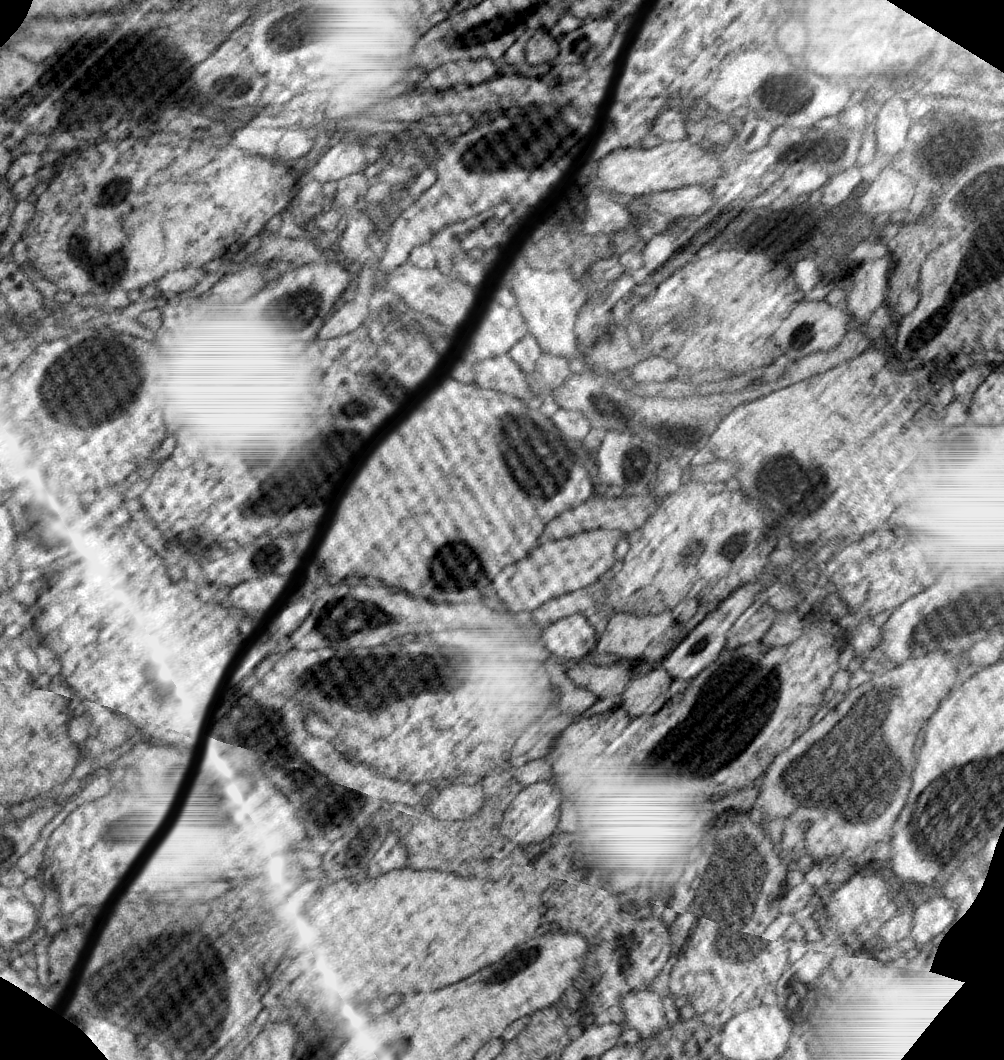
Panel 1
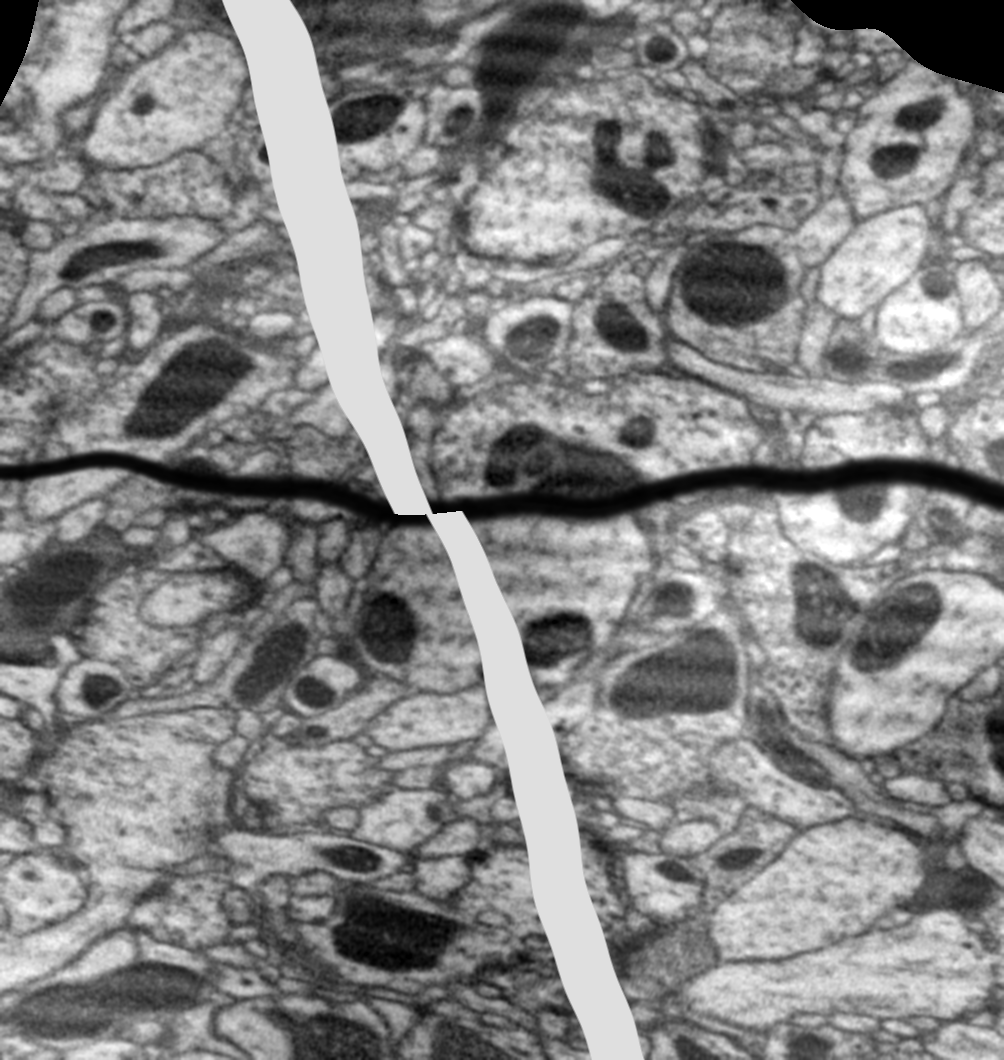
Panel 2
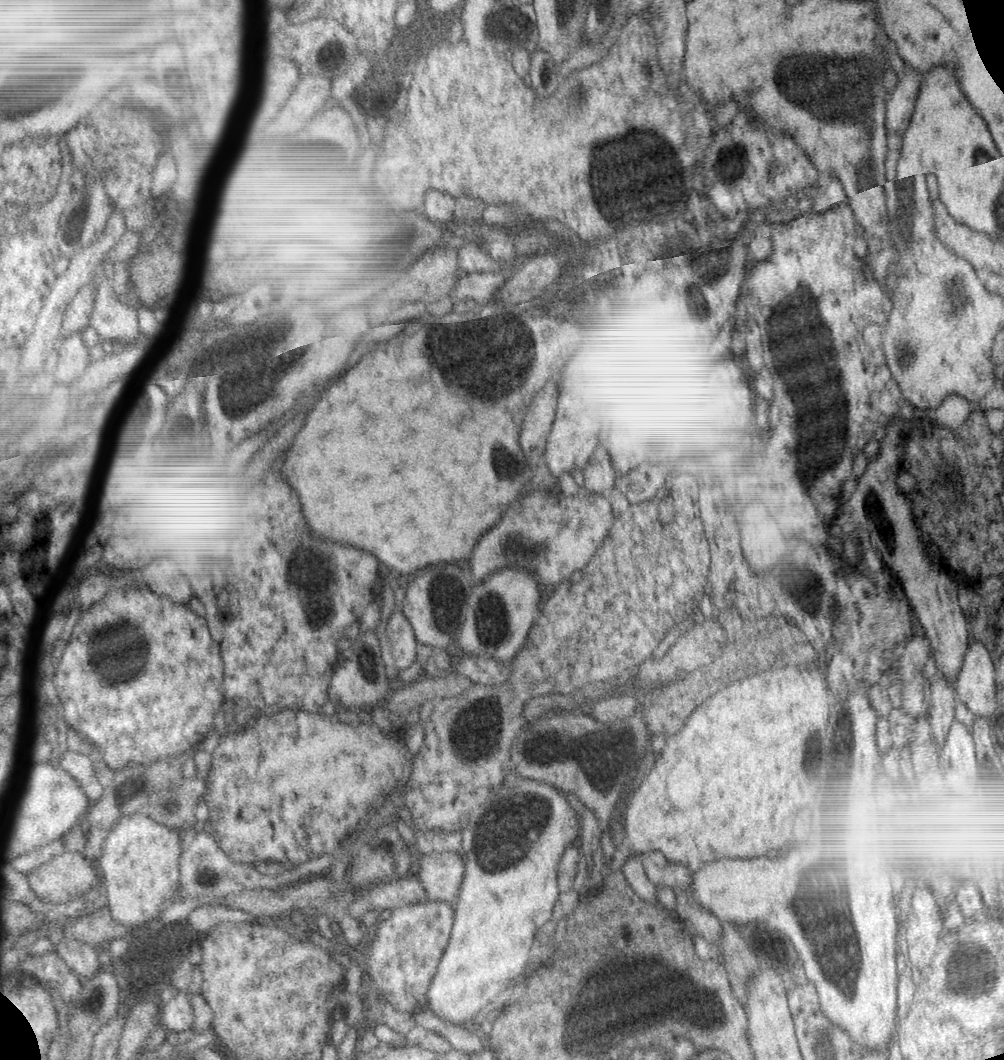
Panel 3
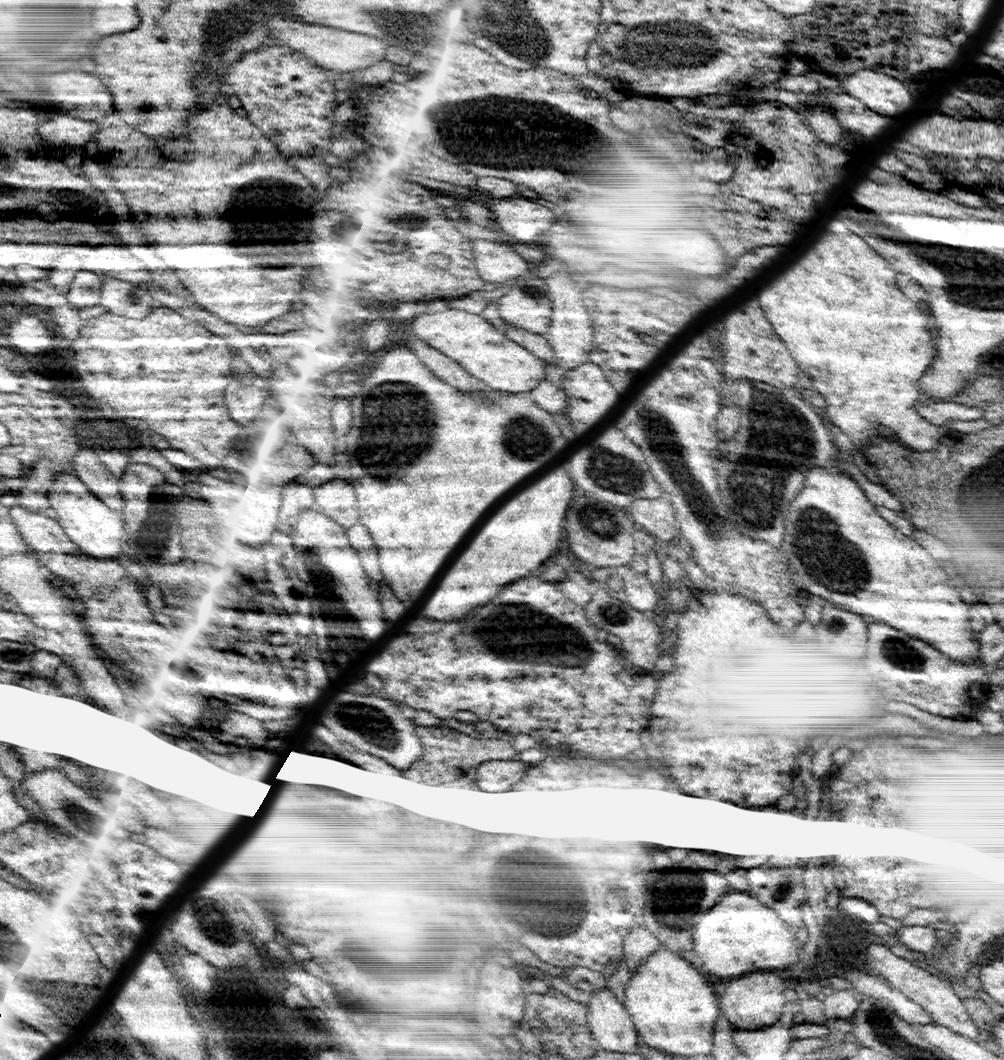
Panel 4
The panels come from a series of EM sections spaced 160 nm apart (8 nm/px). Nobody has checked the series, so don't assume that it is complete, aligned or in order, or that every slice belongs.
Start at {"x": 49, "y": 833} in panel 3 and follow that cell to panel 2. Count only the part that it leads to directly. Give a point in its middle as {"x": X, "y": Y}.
{"x": 885, "y": 250}

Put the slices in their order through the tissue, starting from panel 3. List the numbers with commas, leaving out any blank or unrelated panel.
3, 4, 1, 2

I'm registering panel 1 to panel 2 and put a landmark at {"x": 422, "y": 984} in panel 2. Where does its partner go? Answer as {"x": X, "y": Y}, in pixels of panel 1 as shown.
{"x": 727, "y": 775}

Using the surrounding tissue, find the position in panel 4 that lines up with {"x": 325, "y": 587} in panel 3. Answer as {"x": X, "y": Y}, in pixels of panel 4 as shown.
{"x": 550, "y": 636}

